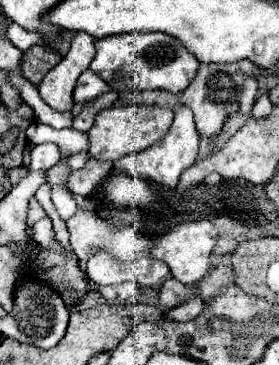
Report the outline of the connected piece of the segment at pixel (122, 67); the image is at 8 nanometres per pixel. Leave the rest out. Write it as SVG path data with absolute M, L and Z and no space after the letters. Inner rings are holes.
M159 32L151 34L117 34L95 40L95 58L89 70L103 78L115 92L141 92L163 88L179 94L195 78L199 62L179 40Z

